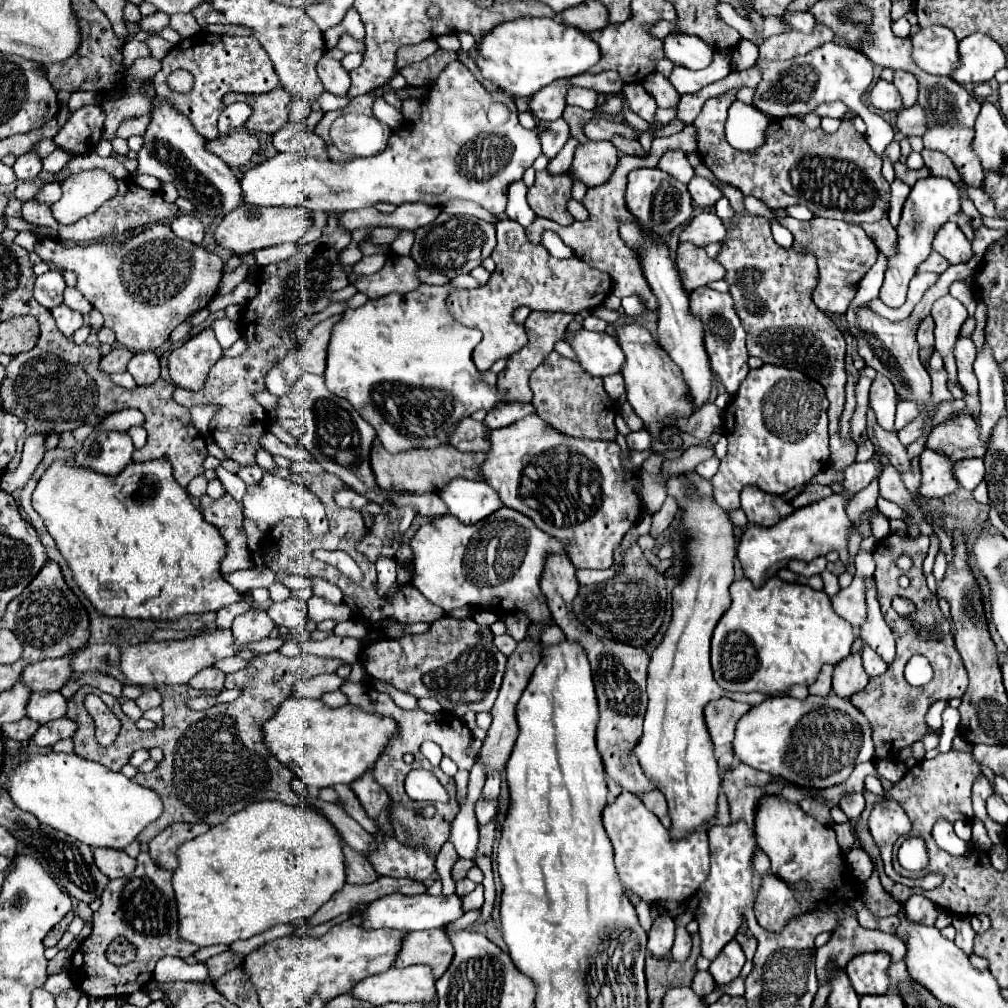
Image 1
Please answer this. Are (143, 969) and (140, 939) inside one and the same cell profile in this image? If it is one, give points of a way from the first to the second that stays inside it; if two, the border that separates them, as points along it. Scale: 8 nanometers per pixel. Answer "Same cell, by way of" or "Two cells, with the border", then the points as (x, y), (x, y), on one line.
Same cell, by way of (145, 954)

